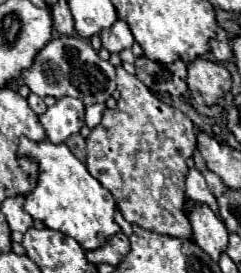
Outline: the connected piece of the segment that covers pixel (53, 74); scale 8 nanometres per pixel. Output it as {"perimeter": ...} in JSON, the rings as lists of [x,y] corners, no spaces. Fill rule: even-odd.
{"perimeter":[[[60,36],[56,40],[50,40],[36,54],[34,64],[28,70],[22,70],[22,80],[30,88],[30,92],[42,98],[72,96],[82,100],[86,106],[96,102],[106,102],[116,90],[116,74],[114,74],[114,66],[106,62],[108,58],[110,58],[108,50],[100,48],[96,54],[96,50],[90,46],[88,40],[76,38],[76,36]]]}

